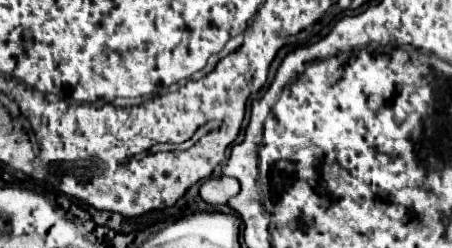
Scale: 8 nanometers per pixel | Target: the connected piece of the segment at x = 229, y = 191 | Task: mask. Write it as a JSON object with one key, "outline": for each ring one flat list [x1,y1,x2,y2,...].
{"outline":[[220,176,220,178,210,178,200,186,200,196,208,204,226,204,232,196,240,192,238,180,230,176]]}

